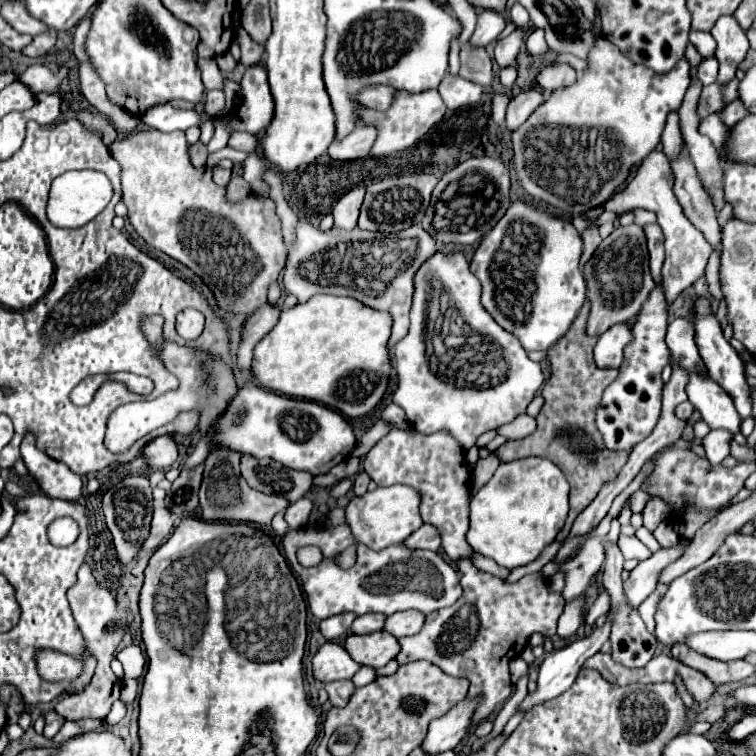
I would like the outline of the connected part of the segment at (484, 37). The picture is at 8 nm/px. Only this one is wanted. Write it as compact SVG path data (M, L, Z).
M480 10L476 30L472 34L472 44L486 46L494 38L498 38L498 34L504 30L504 26L506 26L506 22L504 22L502 14L496 14L492 10Z

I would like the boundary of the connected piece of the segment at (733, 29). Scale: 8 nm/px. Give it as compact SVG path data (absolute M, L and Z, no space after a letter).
M722 16L712 28L712 36L718 42L716 58L720 62L716 84L724 84L734 78L738 64L744 60L750 46L744 30L738 26L734 16Z

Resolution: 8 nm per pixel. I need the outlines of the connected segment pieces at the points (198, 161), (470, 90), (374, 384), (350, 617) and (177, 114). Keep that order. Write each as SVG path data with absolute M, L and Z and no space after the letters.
M202 142L190 146L190 158L192 158L192 164L194 164L194 166L206 164L206 156L208 156L208 152L206 152L206 146L204 146Z
M446 74L438 86L438 92L442 96L442 100L446 102L446 106L450 110L462 108L462 106L472 106L478 104L484 96L484 86L474 84L470 80L464 80L460 76L454 74Z
M316 294L308 302L296 304L280 314L276 328L254 348L252 372L258 384L266 390L280 392L294 398L314 400L342 412L348 418L366 416L382 400L392 374L390 362L390 332L392 316L372 310L354 298Z
M338 614L334 618L326 618L320 622L320 632L328 642L336 642L342 636L346 636L350 632L350 626L354 622L356 614Z
M170 104L156 106L154 110L148 110L142 116L144 124L156 130L188 130L192 126L200 126L204 122L204 116L196 110L176 110Z

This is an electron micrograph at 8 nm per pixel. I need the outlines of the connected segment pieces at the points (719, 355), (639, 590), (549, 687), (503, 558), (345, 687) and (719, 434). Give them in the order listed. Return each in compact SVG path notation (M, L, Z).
M706 298L696 300L694 312L696 312L696 318L694 318L696 344L698 344L698 350L700 350L700 356L702 356L704 364L706 364L706 368L708 368L710 378L716 380L716 382L732 396L738 414L740 414L742 418L750 418L750 416L752 416L752 392L750 392L750 386L748 386L748 382L746 382L742 358L740 358L738 352L732 348L732 344L724 338L718 320L710 314L710 300L706 300Z
M682 538L682 544L672 548L660 548L658 552L652 554L652 558L638 562L638 566L630 572L628 580L624 582L624 596L628 598L628 606L638 608L656 590L660 570L670 562L674 562L684 552L688 542L690 542L688 538Z
M612 614L606 616L606 624L604 624L604 626L592 628L592 634L588 634L588 636L584 636L584 638L580 638L580 640L574 640L574 642L570 642L566 648L560 648L560 650L548 654L546 660L540 664L538 688L536 688L534 694L528 694L528 696L524 698L524 702L520 704L520 710L526 712L526 710L530 710L534 704L540 704L540 702L544 702L544 700L556 698L556 696L560 696L564 690L568 690L568 688L572 686L572 682L576 680L578 672L582 670L584 662L588 660L588 656L600 652L602 644L608 640L608 630L610 630L610 628L612 628Z
M522 458L500 464L492 480L484 484L470 502L470 530L466 534L474 552L514 570L530 564L554 542L568 514L570 486L560 468L548 458Z
M338 680L338 682L328 682L326 684L326 692L330 696L330 702L336 708L346 706L348 704L348 698L352 696L354 690L356 690L356 686L354 686L352 680Z
M712 430L704 438L704 450L706 450L706 456L708 456L710 464L720 464L726 456L730 456L732 438L734 436L728 434L728 430Z

